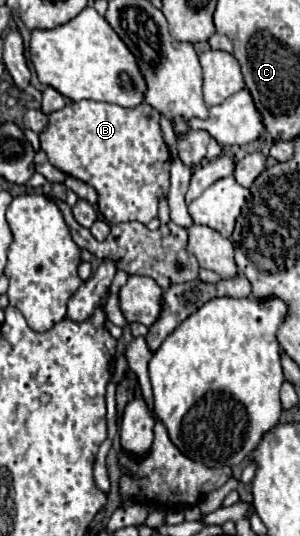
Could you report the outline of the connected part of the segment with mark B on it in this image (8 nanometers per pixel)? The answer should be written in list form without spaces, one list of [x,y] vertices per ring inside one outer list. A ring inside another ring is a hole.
[[[94,100],[70,102],[62,110],[50,114],[50,128],[40,134],[40,144],[48,154],[48,160],[58,170],[96,188],[100,196],[98,210],[108,224],[120,224],[128,220],[148,224],[158,216],[158,202],[166,198],[170,190],[170,152],[162,138],[160,114],[146,102],[138,104],[138,108],[122,108]]]

